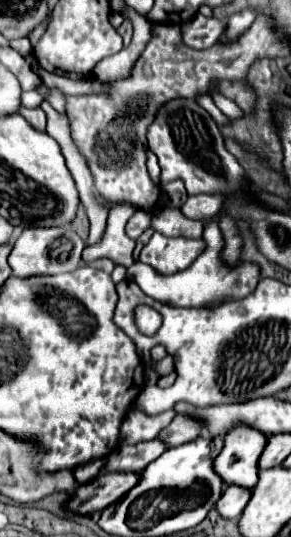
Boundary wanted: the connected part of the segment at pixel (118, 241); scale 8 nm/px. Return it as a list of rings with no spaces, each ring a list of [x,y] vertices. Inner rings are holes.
[[[129,202],[117,204],[113,210],[109,210],[107,234],[103,242],[99,246],[87,246],[83,250],[83,260],[93,262],[97,258],[111,258],[115,264],[123,264],[129,268],[133,264],[135,242],[125,236],[125,224],[135,212],[137,208]]]

